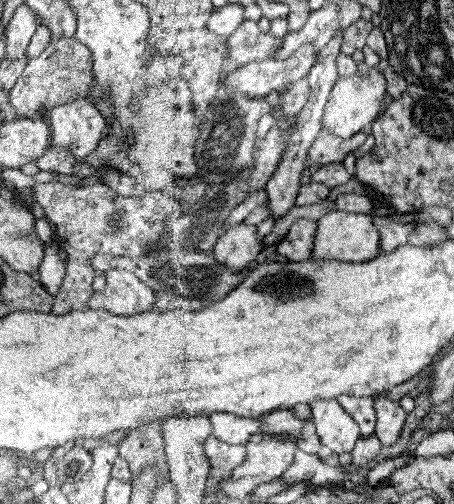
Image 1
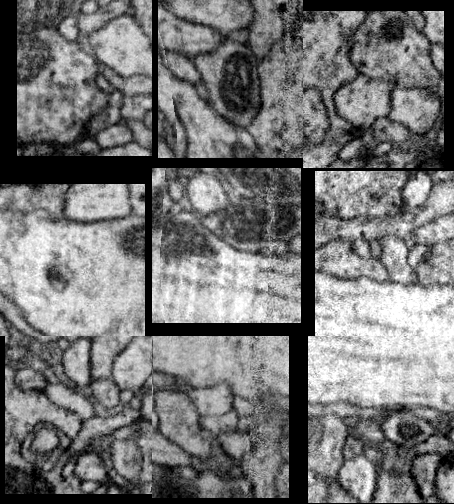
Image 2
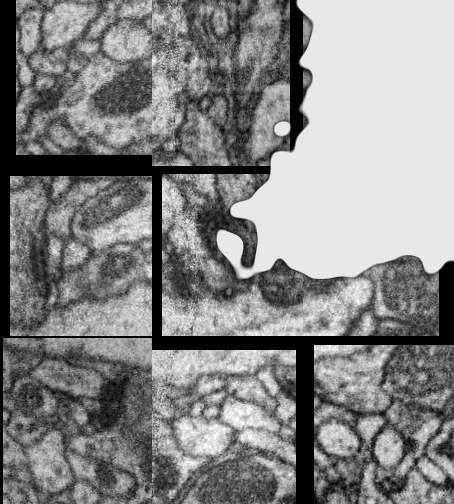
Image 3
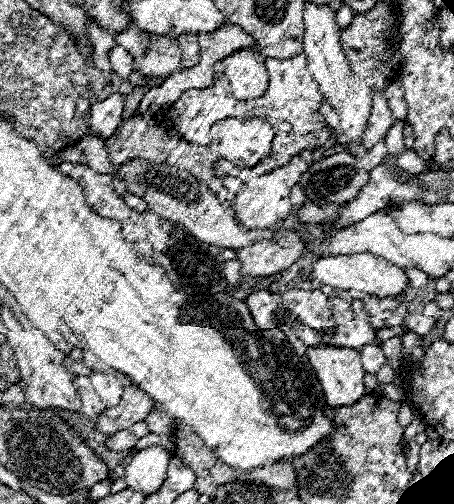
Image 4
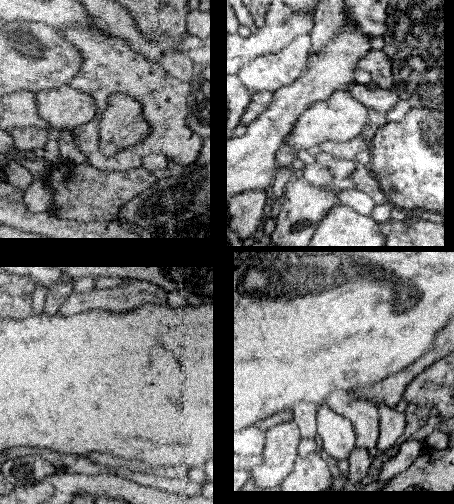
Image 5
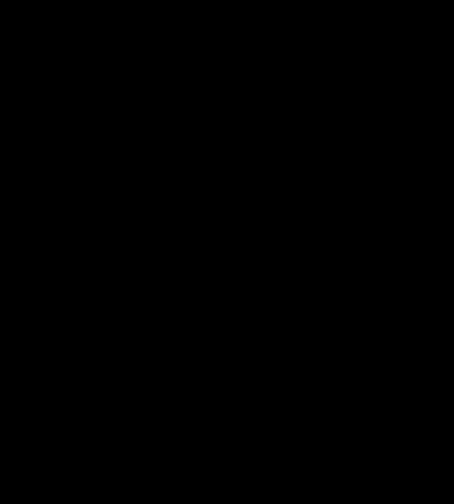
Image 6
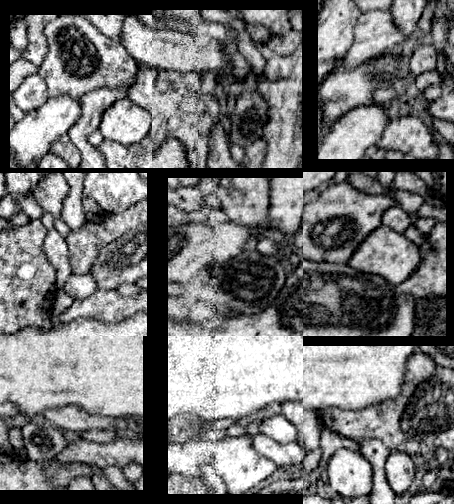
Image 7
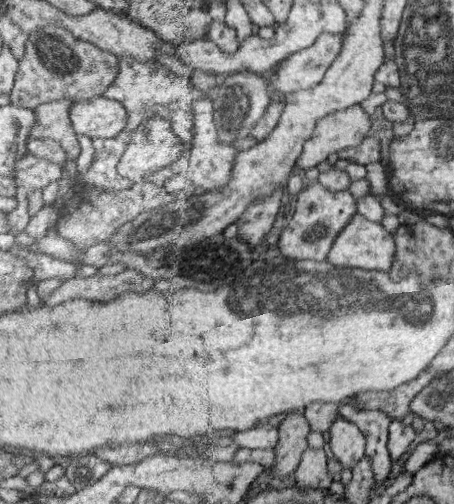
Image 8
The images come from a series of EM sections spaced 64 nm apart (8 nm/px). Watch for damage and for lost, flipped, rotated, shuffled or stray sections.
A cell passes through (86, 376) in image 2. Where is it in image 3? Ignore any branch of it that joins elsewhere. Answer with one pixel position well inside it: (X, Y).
(390, 447)

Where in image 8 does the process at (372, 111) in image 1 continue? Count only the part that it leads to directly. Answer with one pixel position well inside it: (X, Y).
(344, 129)

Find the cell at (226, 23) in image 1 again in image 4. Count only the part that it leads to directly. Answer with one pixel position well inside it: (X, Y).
(381, 119)

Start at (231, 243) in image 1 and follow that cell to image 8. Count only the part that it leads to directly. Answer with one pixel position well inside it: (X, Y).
(261, 217)

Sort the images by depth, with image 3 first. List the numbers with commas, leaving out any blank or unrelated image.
3, 7, 4, 8, 5, 2, 1

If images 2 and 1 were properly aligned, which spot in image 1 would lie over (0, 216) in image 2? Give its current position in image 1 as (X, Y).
(451, 253)

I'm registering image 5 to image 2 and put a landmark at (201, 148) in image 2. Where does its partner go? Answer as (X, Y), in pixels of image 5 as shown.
(256, 171)

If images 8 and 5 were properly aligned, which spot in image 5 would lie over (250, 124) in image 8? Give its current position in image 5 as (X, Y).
(231, 118)

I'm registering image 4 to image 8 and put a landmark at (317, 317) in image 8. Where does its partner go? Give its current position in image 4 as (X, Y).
(234, 348)

